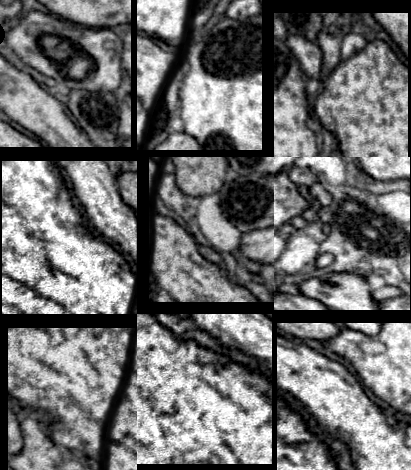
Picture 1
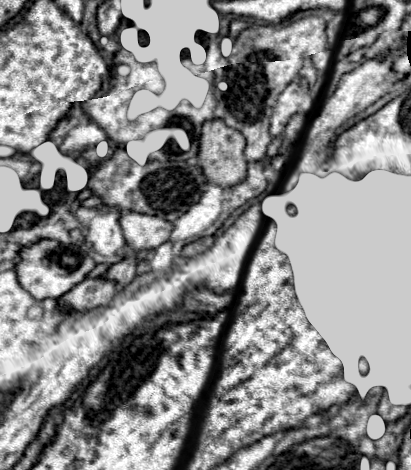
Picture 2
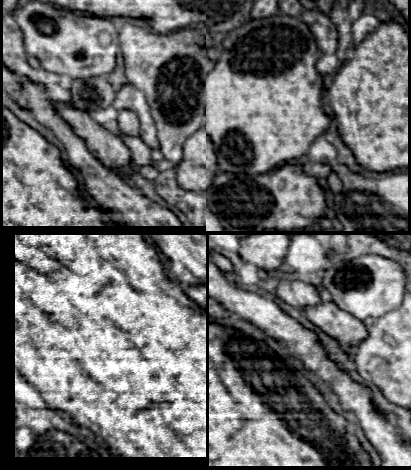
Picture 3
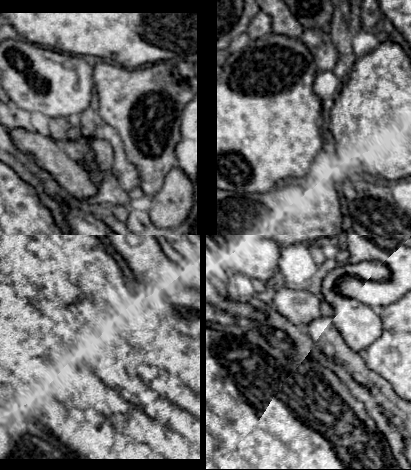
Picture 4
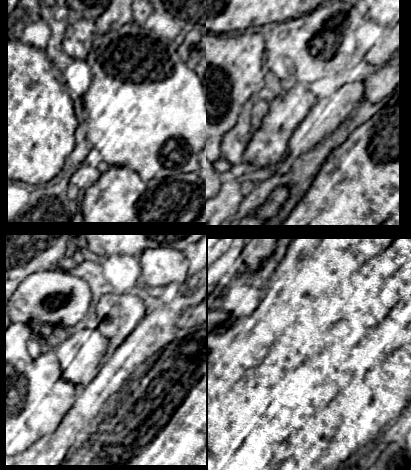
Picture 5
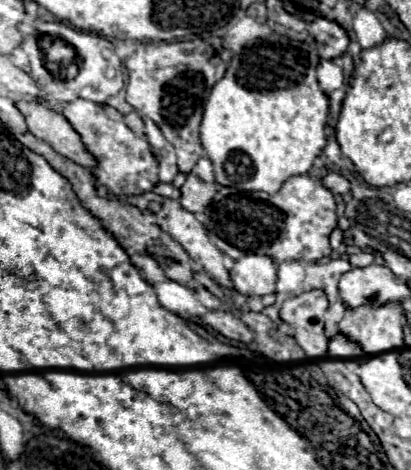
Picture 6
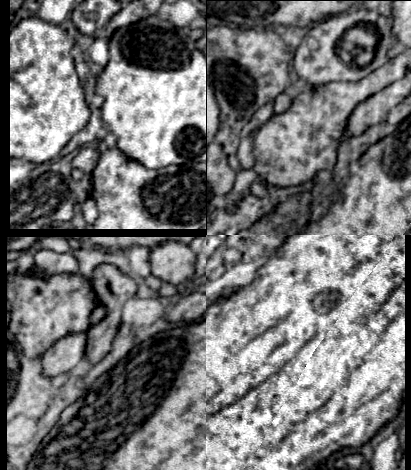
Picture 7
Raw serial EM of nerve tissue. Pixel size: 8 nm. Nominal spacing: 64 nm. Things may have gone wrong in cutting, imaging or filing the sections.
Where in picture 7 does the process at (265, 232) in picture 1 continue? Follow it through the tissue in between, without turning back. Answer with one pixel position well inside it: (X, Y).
(173, 262)

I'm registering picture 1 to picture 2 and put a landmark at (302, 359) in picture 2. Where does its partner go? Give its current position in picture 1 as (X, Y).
(99, 405)

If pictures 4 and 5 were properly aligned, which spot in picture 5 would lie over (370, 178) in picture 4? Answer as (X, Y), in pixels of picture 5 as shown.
(53, 180)

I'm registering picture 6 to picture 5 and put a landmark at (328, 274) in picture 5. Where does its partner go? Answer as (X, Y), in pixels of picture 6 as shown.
(88, 283)

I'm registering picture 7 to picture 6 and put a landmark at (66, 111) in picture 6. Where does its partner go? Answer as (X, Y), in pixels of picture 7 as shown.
(352, 95)

